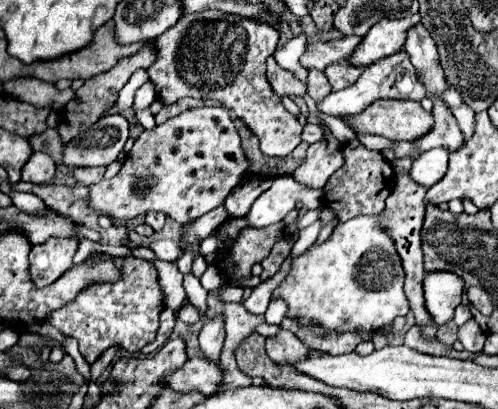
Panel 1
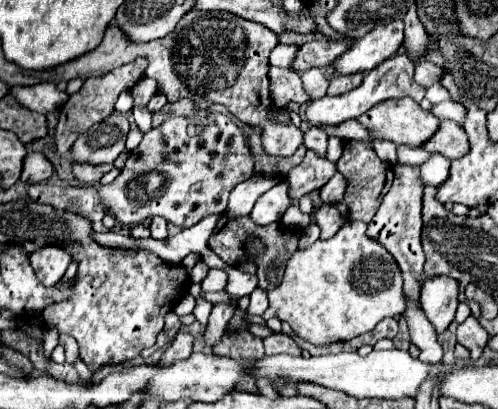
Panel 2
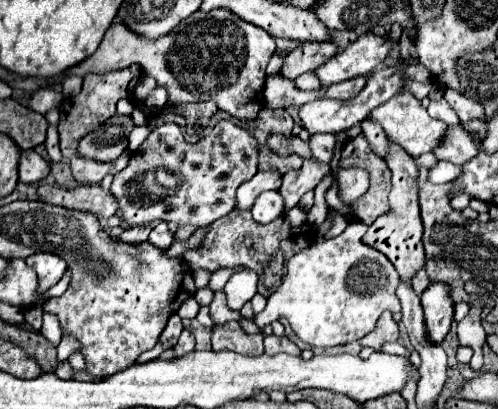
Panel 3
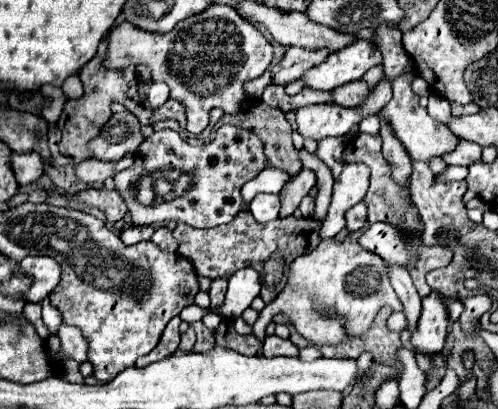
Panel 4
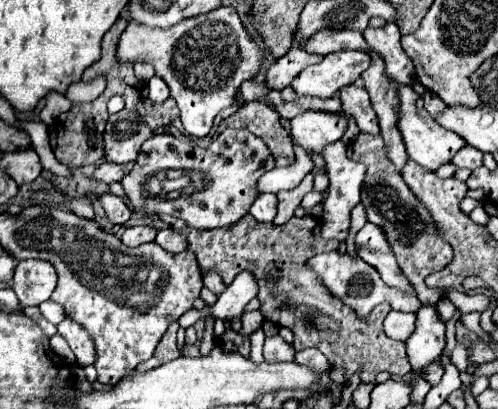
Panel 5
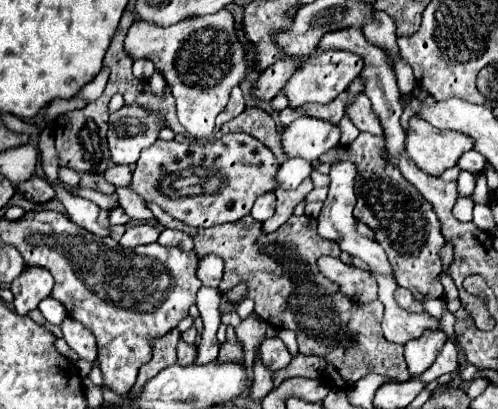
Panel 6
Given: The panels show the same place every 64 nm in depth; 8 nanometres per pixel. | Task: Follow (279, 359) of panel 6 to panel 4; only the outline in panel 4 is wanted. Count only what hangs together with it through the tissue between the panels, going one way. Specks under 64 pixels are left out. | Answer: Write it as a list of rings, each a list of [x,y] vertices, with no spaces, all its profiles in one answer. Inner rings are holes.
[[[266,336],[262,346],[264,356],[298,356],[298,348],[284,338],[278,336]]]

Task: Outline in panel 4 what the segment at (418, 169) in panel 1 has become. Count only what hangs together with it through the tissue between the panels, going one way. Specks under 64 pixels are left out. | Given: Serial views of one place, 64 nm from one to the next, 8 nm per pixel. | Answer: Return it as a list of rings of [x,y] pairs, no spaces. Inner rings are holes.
[[[446,166],[446,170],[442,174],[436,176],[436,180],[464,180],[464,176],[468,174],[466,166]]]

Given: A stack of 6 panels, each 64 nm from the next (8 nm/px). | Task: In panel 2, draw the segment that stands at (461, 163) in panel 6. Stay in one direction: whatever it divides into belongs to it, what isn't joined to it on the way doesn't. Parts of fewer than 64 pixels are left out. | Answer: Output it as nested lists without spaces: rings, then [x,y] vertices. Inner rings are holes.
[[[440,120],[436,134],[426,140],[422,148],[426,152],[440,152],[446,158],[454,160],[456,156],[464,156],[464,152],[468,152],[468,138],[464,128],[454,120]]]

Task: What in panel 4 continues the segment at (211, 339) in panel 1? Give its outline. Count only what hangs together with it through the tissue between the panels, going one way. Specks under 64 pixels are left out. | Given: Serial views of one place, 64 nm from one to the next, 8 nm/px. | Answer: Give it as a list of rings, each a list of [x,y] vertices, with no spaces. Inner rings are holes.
[[[212,280],[212,286],[210,286],[210,298],[212,298],[212,304],[210,308],[216,310],[222,302],[224,302],[224,294],[226,294],[226,280]]]

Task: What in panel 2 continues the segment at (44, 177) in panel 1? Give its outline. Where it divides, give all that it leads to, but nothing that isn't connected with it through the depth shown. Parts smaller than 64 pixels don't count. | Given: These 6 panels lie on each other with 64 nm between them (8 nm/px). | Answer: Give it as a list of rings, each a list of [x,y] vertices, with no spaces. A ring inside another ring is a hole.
[[[28,152],[28,156],[24,158],[24,168],[22,168],[22,182],[30,182],[30,184],[38,184],[44,182],[52,176],[54,168],[50,164],[50,160],[40,154],[40,152]]]

